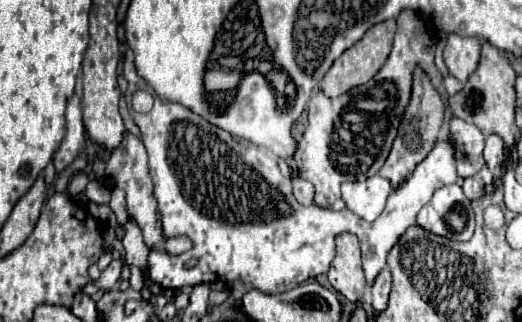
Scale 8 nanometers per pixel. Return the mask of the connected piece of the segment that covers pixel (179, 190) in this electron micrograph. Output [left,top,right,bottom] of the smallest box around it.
[122,50,456,300]

